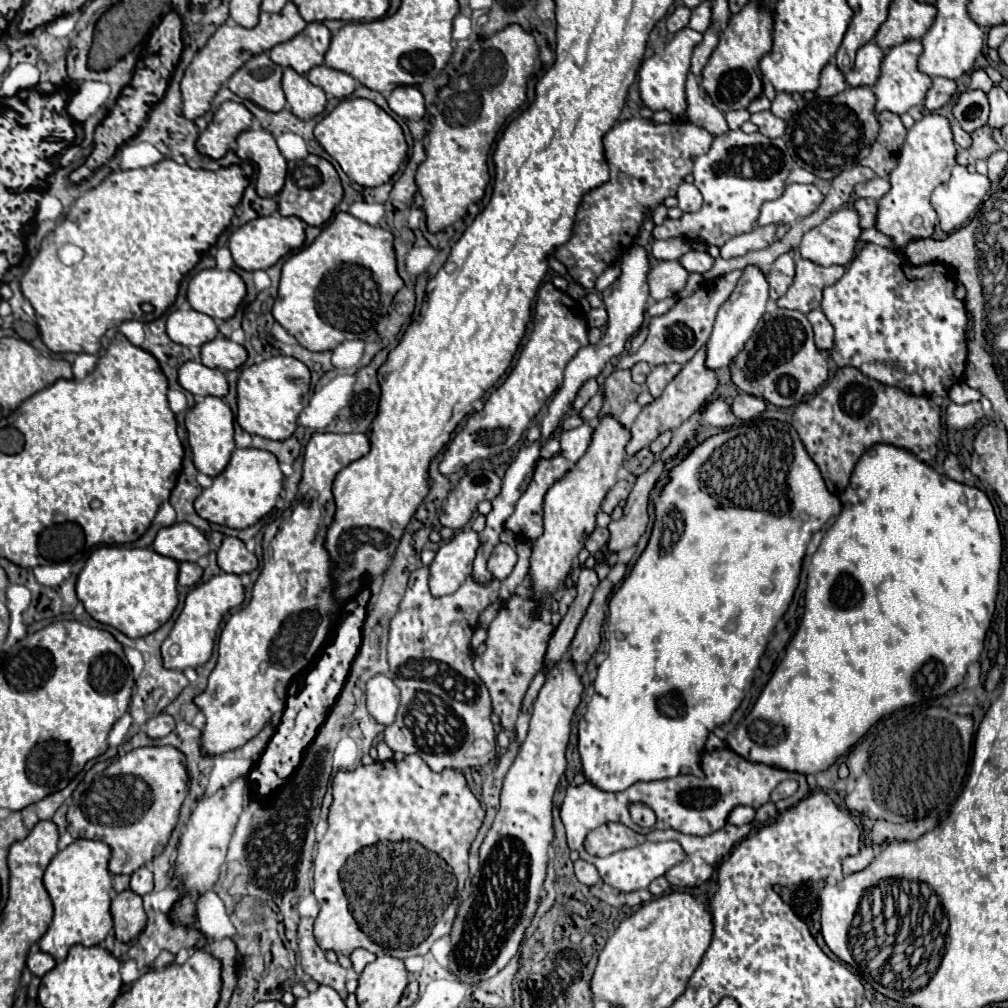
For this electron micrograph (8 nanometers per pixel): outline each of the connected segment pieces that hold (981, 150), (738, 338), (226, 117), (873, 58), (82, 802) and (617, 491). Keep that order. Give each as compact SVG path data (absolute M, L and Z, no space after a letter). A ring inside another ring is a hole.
M982 126L982 128L974 130L972 140L974 140L972 148L960 150L958 156L956 156L958 164L962 164L962 166L970 166L976 160L986 160L988 156L992 156L994 152L998 152L998 150L1002 150L1006 146L1002 132L992 130L990 126Z
M756 266L744 268L744 274L742 274L736 290L720 306L714 328L712 328L712 334L706 342L706 362L704 364L706 364L708 370L718 372L720 368L728 368L732 364L734 356L744 348L744 344L754 334L754 328L756 328L758 320L762 318L762 314L766 310L766 304L768 304L768 282L766 282L764 274Z
M224 102L214 114L208 128L200 134L196 142L198 152L214 160L222 158L236 136L250 128L252 118L252 112L242 102Z
M872 40L864 44L856 52L854 68L846 74L846 82L850 86L874 86L880 76L880 64L884 58L884 50Z
M146 746L134 748L124 756L116 756L108 764L96 764L78 784L72 794L72 804L67 812L67 821L71 835L80 838L102 840L112 848L110 872L112 874L132 874L140 866L152 862L162 854L164 846L170 840L172 830L178 824L178 814L184 798L188 796L188 772L186 756L174 746Z
M626 480L616 482L616 486L608 492L608 496L606 496L604 502L602 502L602 512L610 514L610 512L620 504L620 500L626 500L626 498L628 498L630 490L632 490L632 486L630 486Z

